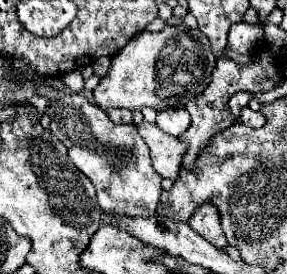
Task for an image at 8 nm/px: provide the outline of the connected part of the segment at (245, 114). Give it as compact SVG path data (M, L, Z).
M245 107L245 109L241 109L241 123L247 127L253 127L253 129L259 129L261 125L265 125L265 117L261 113L255 113L249 107Z

